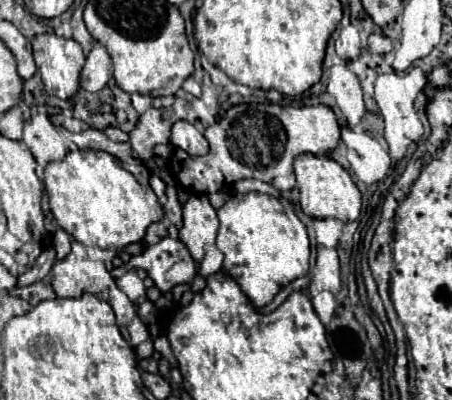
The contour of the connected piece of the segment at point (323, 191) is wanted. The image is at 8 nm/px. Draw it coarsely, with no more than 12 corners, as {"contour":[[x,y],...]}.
{"contour":[[330,156],[294,160],[312,218],[358,219],[360,190]]}

